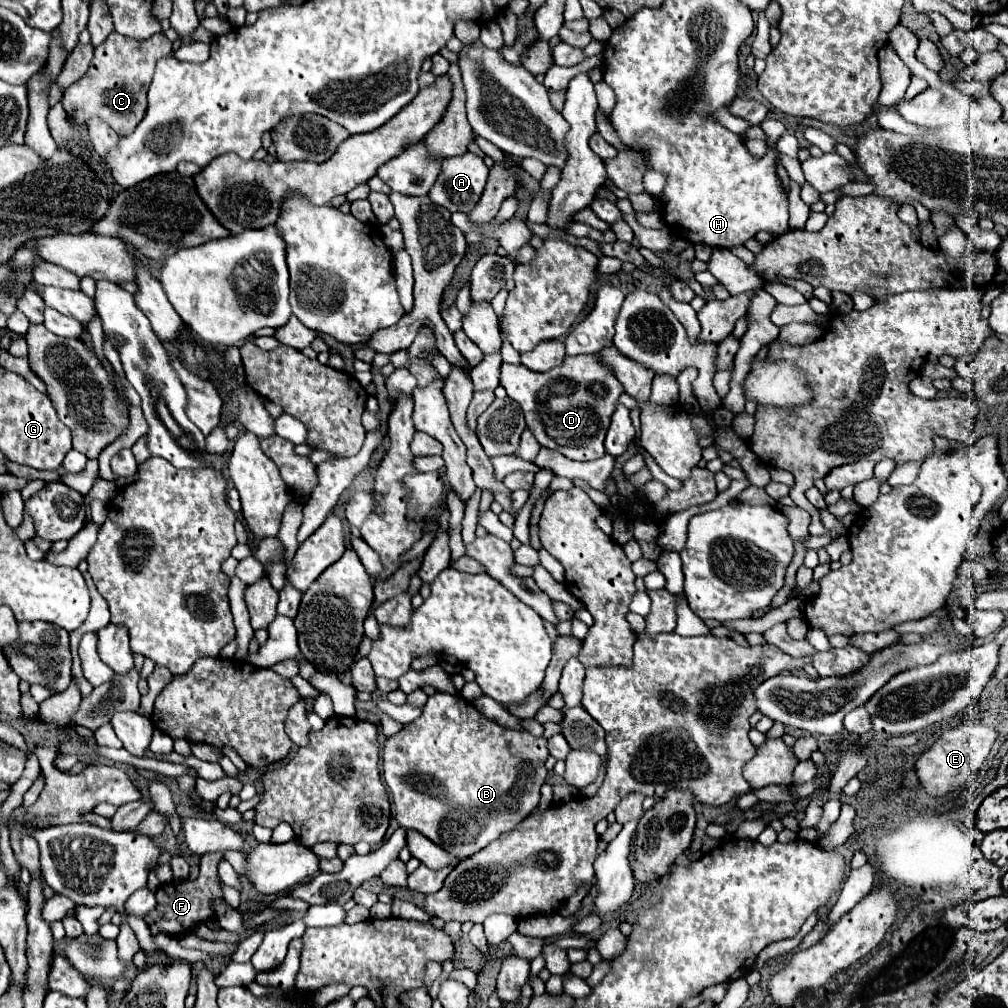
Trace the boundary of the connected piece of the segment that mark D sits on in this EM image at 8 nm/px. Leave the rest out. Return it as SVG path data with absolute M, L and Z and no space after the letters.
M597 355L567 357L563 365L547 373L535 373L523 365L503 363L501 385L515 399L527 419L527 427L535 439L573 461L593 461L605 455L603 439L611 421L615 403L623 393L623 385L603 367Z

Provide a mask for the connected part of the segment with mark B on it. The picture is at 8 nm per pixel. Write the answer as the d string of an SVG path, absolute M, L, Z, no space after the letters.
M435 693L427 699L419 719L407 723L399 733L385 741L385 783L393 795L395 819L405 829L421 831L435 845L443 847L455 857L447 867L431 871L427 867L417 867L407 885L423 895L441 889L441 883L451 873L451 869L487 847L491 841L499 839L503 833L513 831L531 811L537 809L541 799L541 785L545 783L547 769L545 761L549 757L547 739L533 737L531 733L507 729L493 719L483 719L483 715L459 695Z

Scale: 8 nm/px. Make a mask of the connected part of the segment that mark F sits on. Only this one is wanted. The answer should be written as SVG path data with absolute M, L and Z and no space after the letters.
M207 853L201 857L199 863L199 877L195 881L171 881L165 883L157 889L157 907L155 911L151 911L151 915L147 915L147 925L151 929L151 933L169 933L173 937L179 937L191 929L195 929L195 925L203 923L207 917L213 917L211 911L211 899L221 897L221 889L219 889L219 875L217 875L217 861L221 859L219 853Z

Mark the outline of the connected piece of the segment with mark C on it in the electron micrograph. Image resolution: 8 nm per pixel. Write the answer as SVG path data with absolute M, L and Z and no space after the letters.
M113 31L101 45L97 45L89 71L65 89L61 99L65 113L75 125L87 125L89 119L99 117L121 137L129 135L145 115L147 89L155 73L155 63L167 55L171 55L171 41L163 33L145 41L135 41Z

